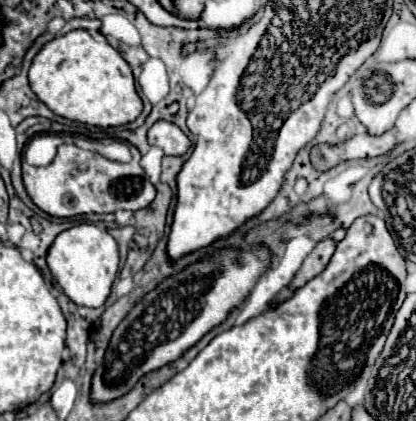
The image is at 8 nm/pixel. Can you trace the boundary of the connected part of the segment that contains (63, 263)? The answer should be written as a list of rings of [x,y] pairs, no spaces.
[[[83,223],[57,235],[47,253],[47,265],[73,303],[97,309],[103,307],[111,295],[111,285],[119,271],[119,247],[107,231],[99,229],[97,225]]]

